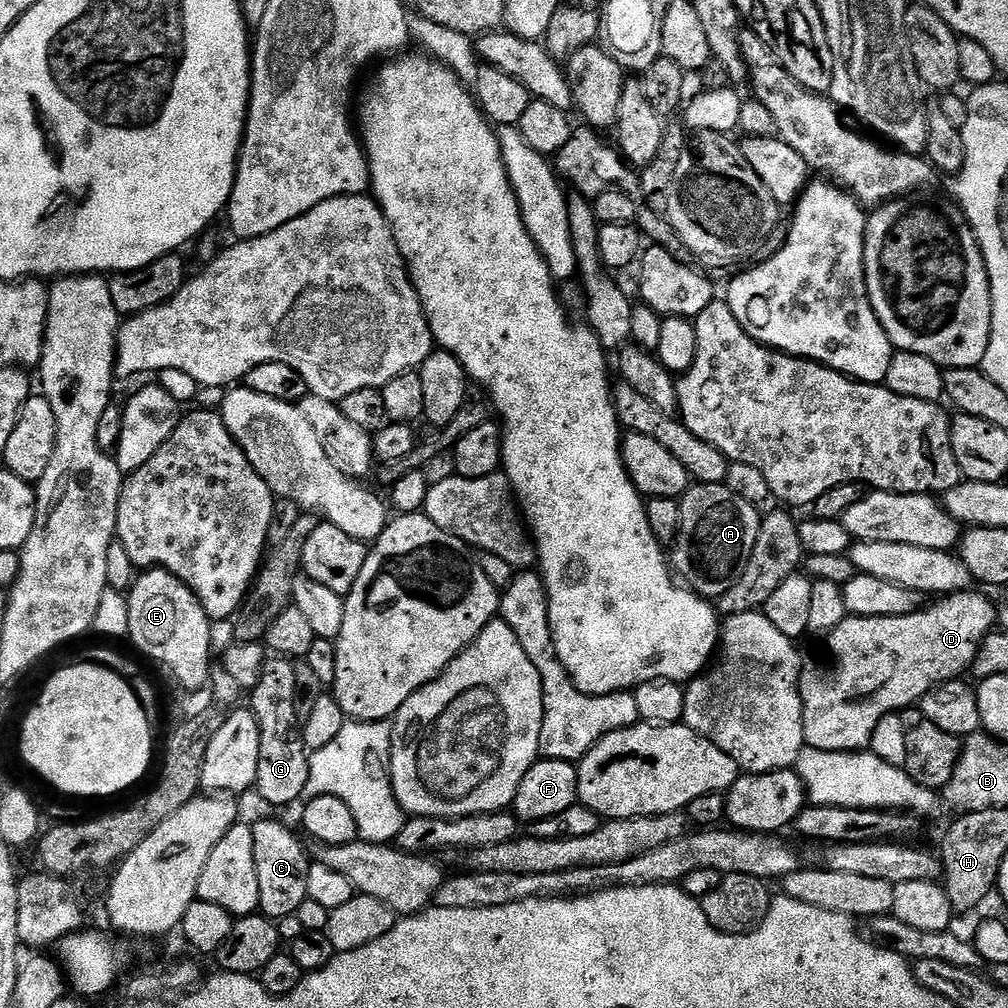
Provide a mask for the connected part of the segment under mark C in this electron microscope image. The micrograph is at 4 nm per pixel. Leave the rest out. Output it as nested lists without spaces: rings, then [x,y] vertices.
[[[260,820],[252,824],[254,834],[254,866],[258,870],[258,890],[260,891],[259,911],[268,919],[280,921],[288,915],[296,914],[298,906],[308,899],[306,874],[310,856],[304,853],[300,840],[284,824],[276,820]]]

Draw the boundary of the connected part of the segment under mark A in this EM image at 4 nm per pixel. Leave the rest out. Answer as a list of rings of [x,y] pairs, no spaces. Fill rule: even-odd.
[[[693,483],[688,491],[680,497],[680,529],[676,541],[670,546],[670,567],[677,577],[692,591],[705,598],[718,598],[742,578],[742,570],[746,570],[746,562],[750,562],[750,554],[754,550],[754,542],[758,542],[758,530],[762,512],[759,507],[746,498],[738,498],[734,490],[725,484]]]

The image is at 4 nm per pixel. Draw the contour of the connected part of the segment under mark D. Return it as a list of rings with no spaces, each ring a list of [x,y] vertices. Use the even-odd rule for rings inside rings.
[[[969,590],[966,592],[954,592],[935,601],[933,608],[925,607],[919,612],[891,616],[890,618],[874,618],[873,616],[847,616],[841,624],[834,626],[823,637],[824,640],[817,648],[812,648],[803,653],[800,662],[800,697],[804,707],[804,743],[814,750],[826,750],[827,752],[858,752],[867,749],[872,742],[874,726],[882,722],[882,718],[893,714],[903,713],[904,709],[919,705],[927,692],[934,690],[940,684],[951,680],[959,680],[971,669],[972,663],[976,661],[978,650],[983,646],[989,632],[997,627],[996,608],[983,596],[980,590]]]

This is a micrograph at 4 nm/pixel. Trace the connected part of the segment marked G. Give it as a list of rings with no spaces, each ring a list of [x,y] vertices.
[[[272,658],[264,665],[262,674],[258,678],[258,686],[250,689],[250,707],[258,718],[258,726],[262,734],[262,750],[258,754],[258,774],[256,775],[255,791],[260,791],[260,796],[268,804],[276,808],[284,808],[296,799],[301,799],[306,790],[308,781],[308,757],[310,755],[304,746],[301,725],[297,723],[294,712],[294,672],[295,666],[291,659]]]

